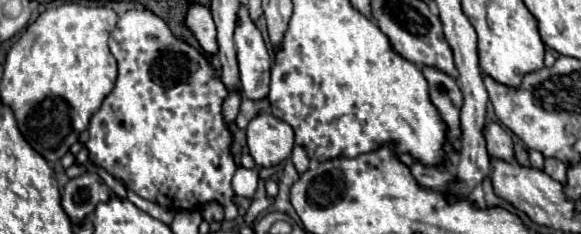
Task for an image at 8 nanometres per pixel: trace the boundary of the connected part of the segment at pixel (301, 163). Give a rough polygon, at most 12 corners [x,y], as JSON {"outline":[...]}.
{"outline":[[294,146],[291,161],[300,174],[308,170],[304,146]]}

